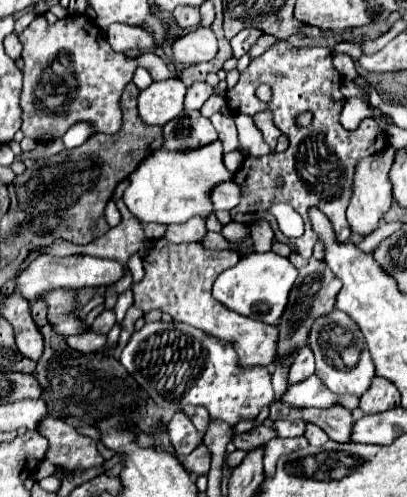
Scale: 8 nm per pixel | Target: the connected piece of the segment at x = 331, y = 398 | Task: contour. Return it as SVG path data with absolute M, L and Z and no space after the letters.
M311 375L307 381L301 381L297 385L289 385L279 401L285 403L287 407L295 407L295 409L301 409L301 407L329 409L329 407L341 405L341 407L353 411L355 407L359 407L359 399L361 399L359 395L337 397L335 393L331 393L323 385L323 381L317 375Z

